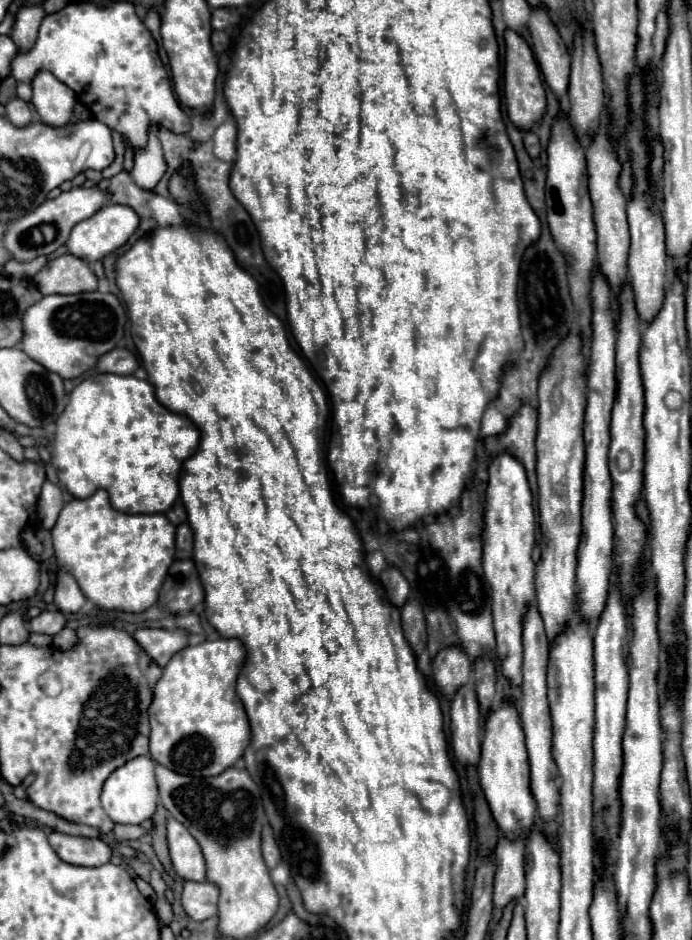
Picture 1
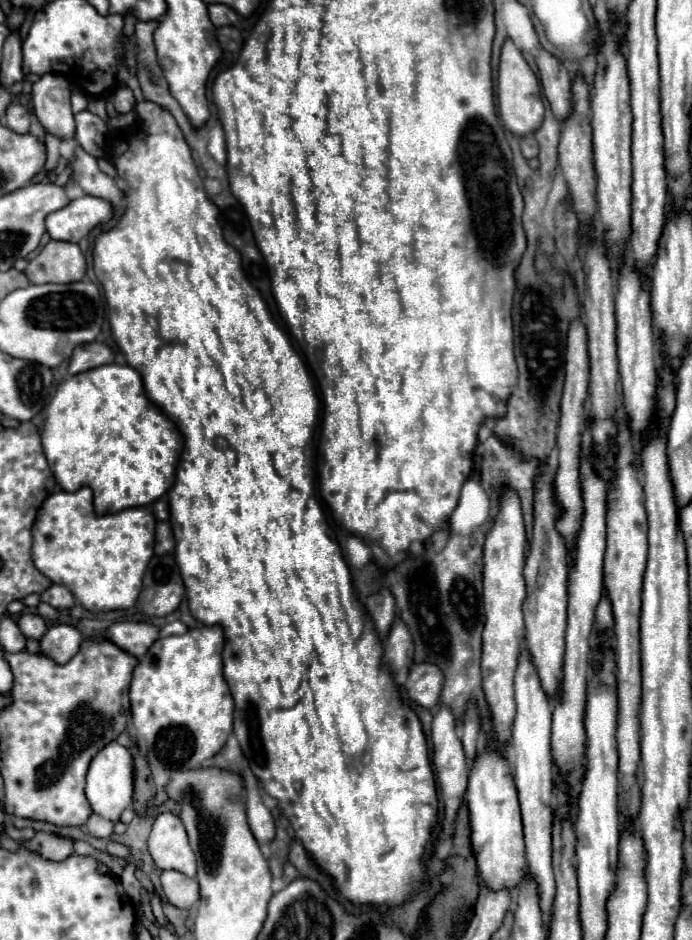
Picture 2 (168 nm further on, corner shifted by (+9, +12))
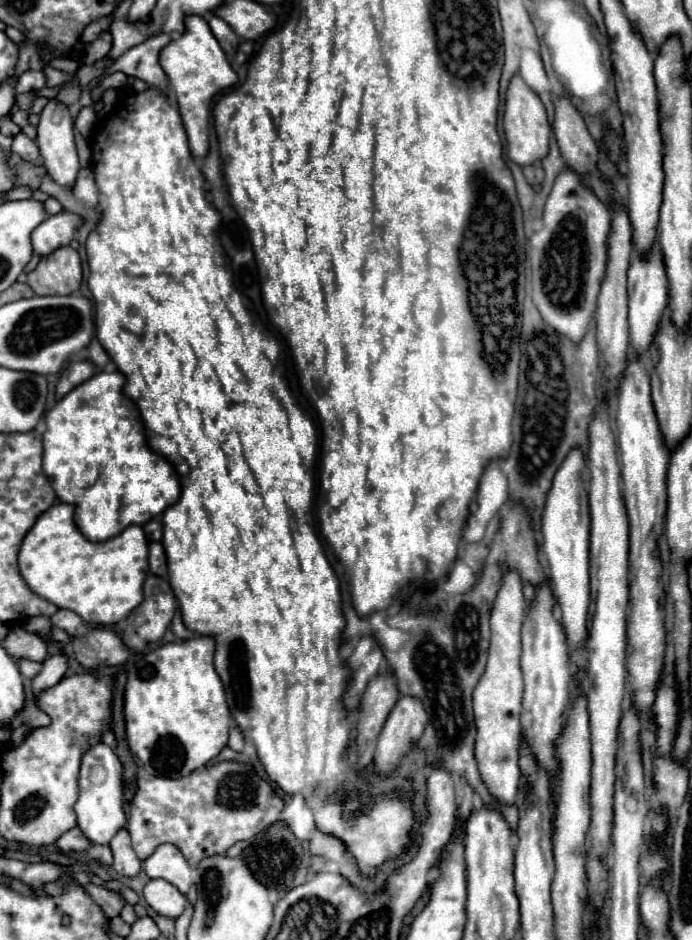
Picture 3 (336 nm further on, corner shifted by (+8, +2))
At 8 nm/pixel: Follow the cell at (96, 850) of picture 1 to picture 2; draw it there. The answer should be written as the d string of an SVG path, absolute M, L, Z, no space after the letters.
M36 831L36 835L26 845L32 851L40 851L42 857L50 861L62 861L74 851L74 841L70 837L58 837L48 831Z

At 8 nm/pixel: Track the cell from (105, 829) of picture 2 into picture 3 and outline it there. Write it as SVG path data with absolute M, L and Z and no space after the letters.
M75 827L75 829L69 829L67 833L63 833L63 835L55 841L55 845L57 845L59 851L63 851L63 853L85 851L87 847L91 847L91 843L81 835L81 831L77 831L77 827Z

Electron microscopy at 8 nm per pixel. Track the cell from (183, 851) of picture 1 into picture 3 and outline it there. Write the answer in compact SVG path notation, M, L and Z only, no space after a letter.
M163 843L161 847L155 849L155 853L143 861L145 873L155 879L161 877L175 885L183 895L187 895L191 887L191 867L185 863L185 857L177 847L171 843Z

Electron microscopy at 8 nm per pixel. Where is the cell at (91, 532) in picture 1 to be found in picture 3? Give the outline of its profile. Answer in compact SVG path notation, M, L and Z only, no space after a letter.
M55 503L37 517L37 521L27 531L19 547L19 557L17 557L19 573L35 595L55 603L59 609L69 609L81 615L81 619L91 625L115 625L121 619L125 619L137 607L137 603L141 603L141 587L149 573L147 537L139 525L131 525L109 541L93 543L85 539L81 531L75 527L73 513L75 513L73 505Z

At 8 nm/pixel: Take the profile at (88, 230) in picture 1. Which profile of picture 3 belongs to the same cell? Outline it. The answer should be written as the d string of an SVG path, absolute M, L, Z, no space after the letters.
M61 211L57 215L51 215L31 233L33 251L37 255L45 257L45 255L53 253L57 247L69 245L69 241L73 239L73 235L81 223L83 223L83 219L75 213Z

